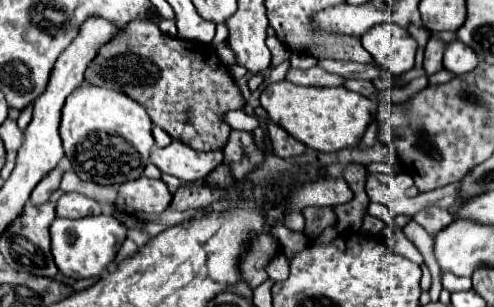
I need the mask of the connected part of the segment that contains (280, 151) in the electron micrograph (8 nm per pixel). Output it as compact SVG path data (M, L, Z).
M269 122L269 134L271 134L271 140L273 140L273 152L285 160L293 158L293 156L299 156L307 150L307 146L303 142L299 142L297 138L293 138L287 130L283 130L281 126Z

